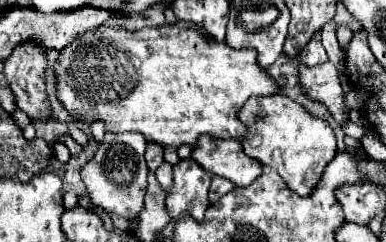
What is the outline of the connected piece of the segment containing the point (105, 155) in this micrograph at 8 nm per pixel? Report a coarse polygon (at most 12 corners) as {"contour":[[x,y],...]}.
{"contour":[[106,133],[80,177],[96,207],[144,207],[140,133]]}

